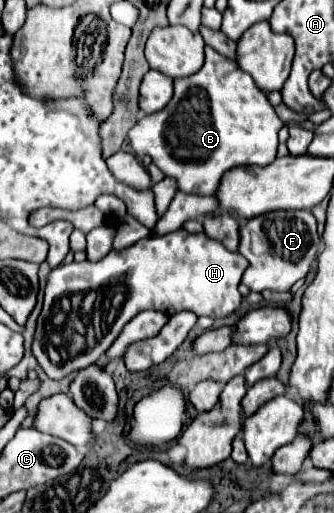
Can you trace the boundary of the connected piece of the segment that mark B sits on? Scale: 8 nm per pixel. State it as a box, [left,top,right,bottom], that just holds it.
[130,48,284,196]

